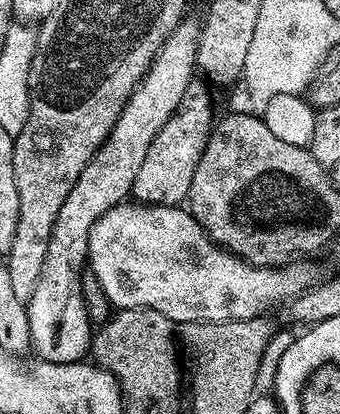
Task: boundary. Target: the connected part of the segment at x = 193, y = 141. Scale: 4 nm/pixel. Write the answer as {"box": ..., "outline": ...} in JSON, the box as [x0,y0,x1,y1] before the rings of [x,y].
{"box":[131,79,215,207],"outline":[[[194,79],[190,82],[175,113],[147,147],[147,154],[143,157],[131,192],[138,202],[150,206],[172,207],[182,204],[188,198],[191,178],[215,119],[209,91],[211,92],[210,86],[204,80]]]}

